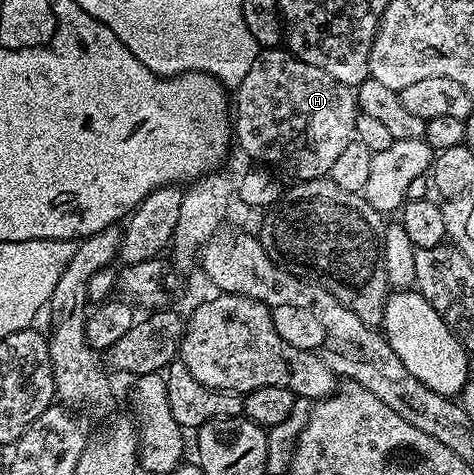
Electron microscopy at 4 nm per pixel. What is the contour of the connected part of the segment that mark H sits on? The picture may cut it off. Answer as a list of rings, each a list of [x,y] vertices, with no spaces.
[[[284,47],[276,49],[262,48],[258,52],[247,79],[236,86],[235,97],[235,141],[255,162],[266,161],[277,169],[286,169],[294,173],[297,181],[316,181],[324,178],[331,171],[331,163],[343,152],[347,143],[355,140],[357,132],[357,95],[354,86],[339,83],[327,71],[303,63],[295,54]]]

